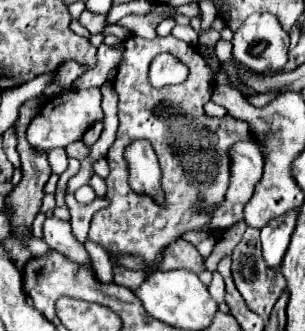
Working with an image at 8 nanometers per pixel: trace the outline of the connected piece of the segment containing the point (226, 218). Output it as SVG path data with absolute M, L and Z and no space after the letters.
M238 142L232 152L232 180L224 202L214 210L208 230L228 230L244 220L244 206L262 178L264 154L254 142Z

